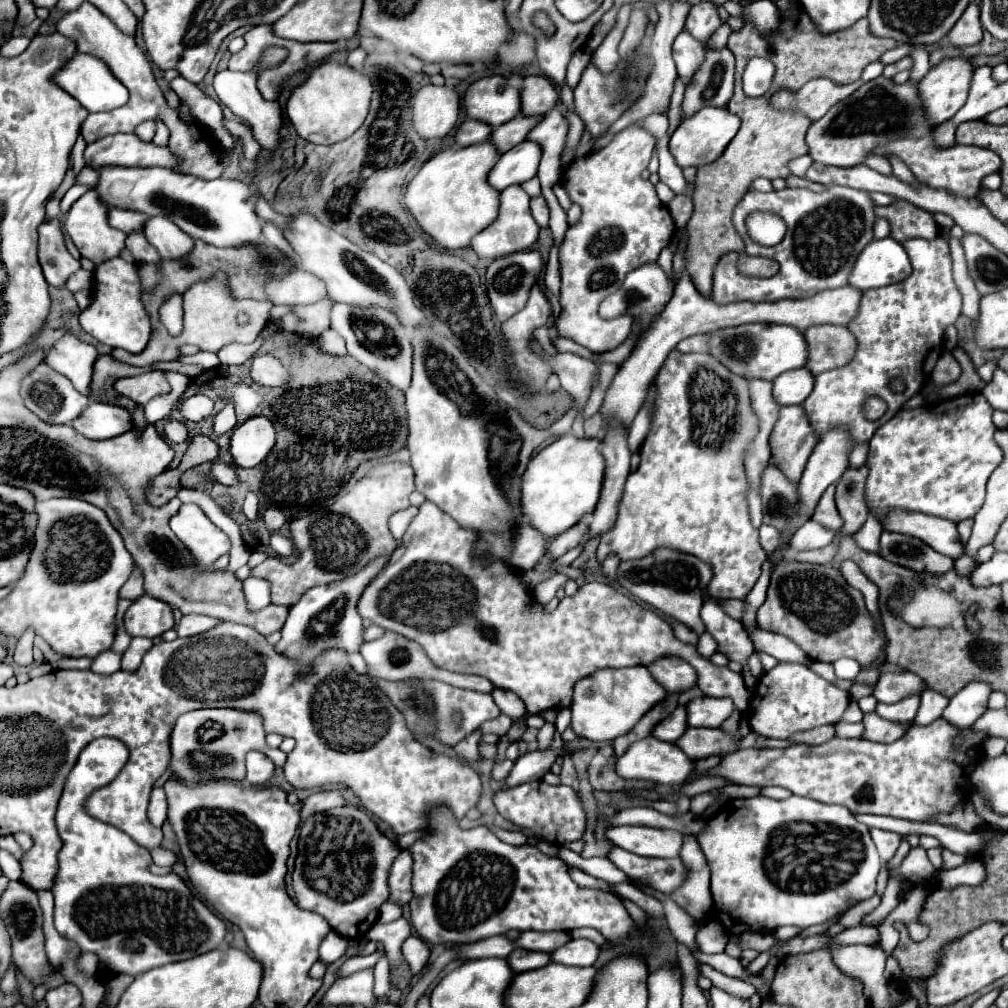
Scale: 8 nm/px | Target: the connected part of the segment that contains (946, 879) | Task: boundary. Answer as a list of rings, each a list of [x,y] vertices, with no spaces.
[[[968,859],[960,867],[936,871],[936,883],[940,887],[956,887],[956,885],[980,885],[986,881],[986,869],[978,859]]]

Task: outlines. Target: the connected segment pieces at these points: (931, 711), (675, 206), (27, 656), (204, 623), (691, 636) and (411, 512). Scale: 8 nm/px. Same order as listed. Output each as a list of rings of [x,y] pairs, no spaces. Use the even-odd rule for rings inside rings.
[[[922,691],[922,703],[920,703],[920,709],[918,709],[918,715],[914,719],[916,725],[928,725],[932,721],[936,721],[944,707],[948,705],[948,699],[946,695],[938,695],[938,691]]]
[[[675,195],[674,199],[668,205],[674,221],[676,221],[676,227],[684,227],[688,223],[688,219],[692,217],[693,213],[693,200],[691,197],[684,197],[684,195]]]
[[[28,629],[20,637],[20,641],[16,645],[16,651],[14,651],[14,661],[18,665],[32,665],[34,663],[32,661],[32,641],[34,641],[34,633],[32,633],[32,629]]]
[[[184,615],[180,619],[180,623],[176,625],[176,633],[178,633],[178,637],[192,637],[192,635],[208,631],[216,623],[218,623],[218,619],[212,619],[206,615]]]
[[[668,619],[668,621],[672,623],[674,635],[676,635],[682,643],[690,643],[690,645],[696,645],[696,643],[698,643],[698,635],[696,635],[690,627],[686,627],[686,625],[682,625],[682,623],[676,623],[676,621],[672,621],[672,619]]]
[[[408,507],[408,509],[398,511],[390,517],[390,531],[392,531],[394,539],[402,539],[402,535],[406,533],[406,527],[416,517],[416,513],[418,513],[418,507]]]

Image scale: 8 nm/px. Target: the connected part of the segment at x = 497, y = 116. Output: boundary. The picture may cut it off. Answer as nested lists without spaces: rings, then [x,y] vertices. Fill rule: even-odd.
[[[500,75],[474,81],[462,97],[466,117],[490,123],[490,127],[498,127],[514,119],[520,111],[518,101],[518,87],[508,85],[508,79]]]

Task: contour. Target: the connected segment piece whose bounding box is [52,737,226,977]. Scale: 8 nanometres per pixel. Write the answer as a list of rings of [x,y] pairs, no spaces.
[[[110,737],[94,739],[86,749],[82,749],[74,769],[68,775],[56,813],[56,827],[62,839],[62,851],[58,853],[58,875],[52,893],[56,899],[54,925],[58,933],[64,939],[78,943],[78,949],[82,953],[98,955],[102,971],[106,975],[128,973],[136,977],[154,967],[174,961],[184,961],[216,949],[218,945],[224,943],[226,923],[214,911],[210,911],[200,899],[192,895],[192,891],[188,889],[188,885],[180,875],[150,873],[148,865],[152,863],[152,857],[144,847],[134,843],[134,839],[130,839],[126,833],[118,831],[116,827],[110,827],[108,823],[102,823],[84,811],[84,799],[94,789],[108,785],[118,775],[126,759],[128,759],[128,749],[124,747],[124,743]]]

